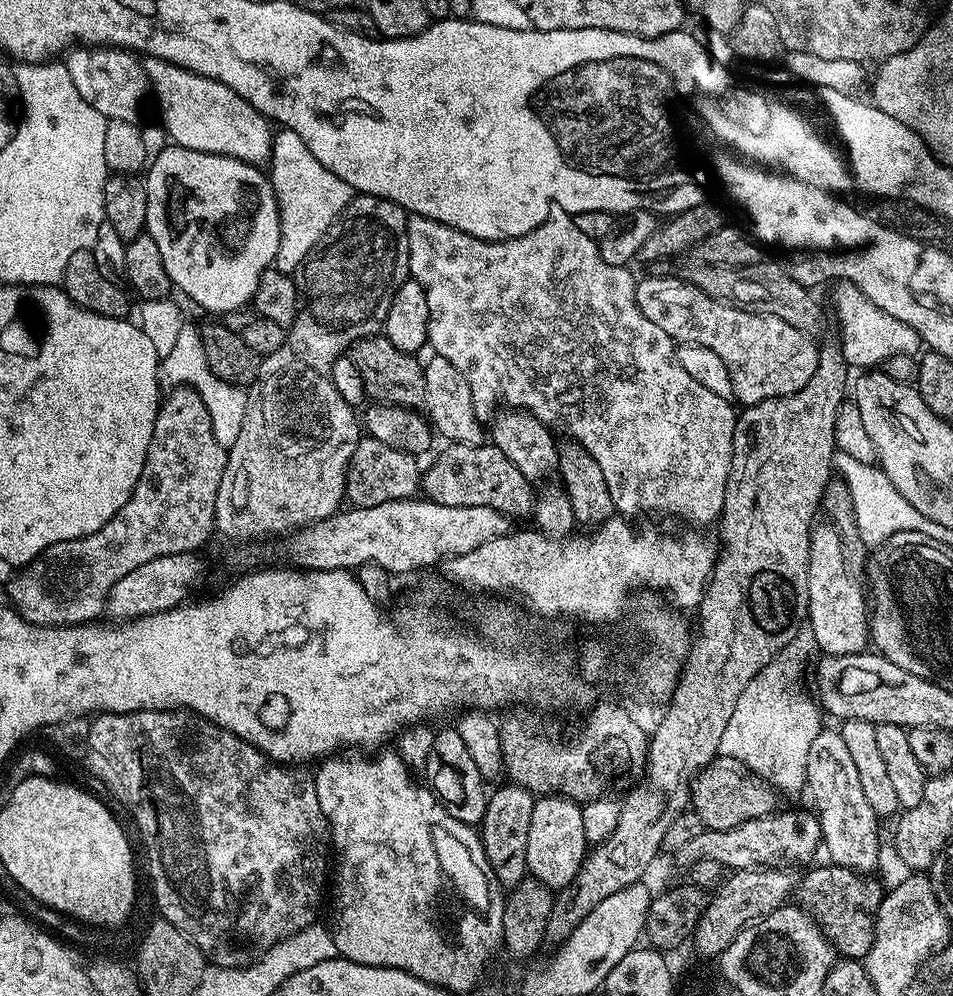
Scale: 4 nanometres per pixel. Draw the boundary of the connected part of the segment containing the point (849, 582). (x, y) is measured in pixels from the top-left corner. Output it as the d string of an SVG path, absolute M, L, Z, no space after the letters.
M831 522L813 523L810 534L810 562L808 563L808 616L807 627L812 628L816 639L817 649L826 656L849 656L855 652L865 651L870 644L868 621L869 611L866 609L866 592L856 585L852 577L850 561L844 550L844 539L840 537L840 531Z

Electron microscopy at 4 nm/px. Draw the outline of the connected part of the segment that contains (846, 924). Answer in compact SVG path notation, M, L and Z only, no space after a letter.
M834 863L827 867L806 873L804 880L802 876L794 893L795 899L800 899L797 900L799 907L824 929L824 935L841 957L863 961L874 942L876 915L884 901L885 885L872 880L876 878L865 878L859 872L851 872Z

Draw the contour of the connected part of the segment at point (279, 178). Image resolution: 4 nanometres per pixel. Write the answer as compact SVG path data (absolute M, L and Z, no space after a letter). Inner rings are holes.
M280 128L272 137L271 168L270 179L276 195L276 209L280 211L280 249L276 251L274 267L277 272L292 274L303 265L310 250L326 234L328 227L340 217L354 193L349 184L342 182L342 178L334 174L334 170L326 170L326 166L322 166L322 162L318 162L318 158L310 154L306 142L302 142L302 138L298 138L298 134L294 134L294 130L289 128Z

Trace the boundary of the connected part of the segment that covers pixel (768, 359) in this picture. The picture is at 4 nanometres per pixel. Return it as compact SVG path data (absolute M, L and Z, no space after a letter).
M652 276L649 280L641 279L636 286L636 301L642 314L646 314L646 318L650 318L654 326L666 330L666 334L674 342L697 344L714 350L714 354L718 354L718 358L728 371L732 383L732 396L740 399L741 405L744 406L757 404L763 400L777 400L780 396L789 396L802 390L802 386L810 382L820 361L817 345L812 345L813 339L809 335L794 330L792 326L773 316L743 312L734 304L715 300L710 294L695 288L684 278L667 280L664 276Z

